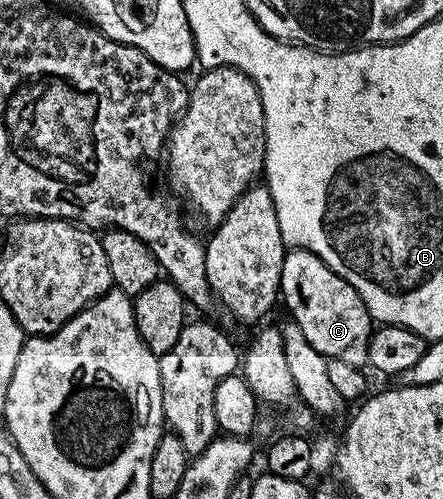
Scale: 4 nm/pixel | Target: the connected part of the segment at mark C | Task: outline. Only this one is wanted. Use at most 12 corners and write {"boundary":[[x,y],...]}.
{"boundary":[[290,249],[281,300],[327,359],[369,362],[372,318],[314,253]]}

